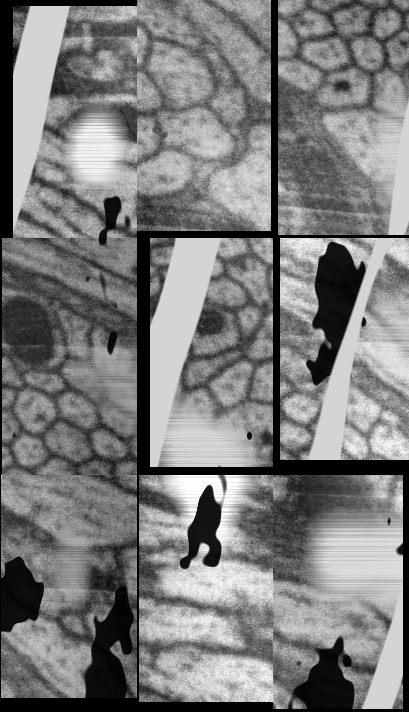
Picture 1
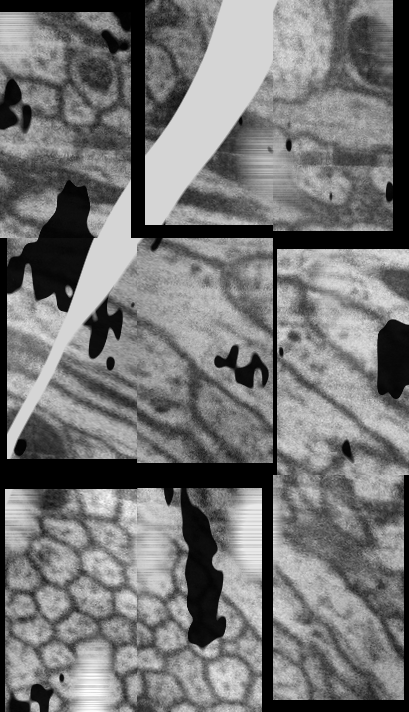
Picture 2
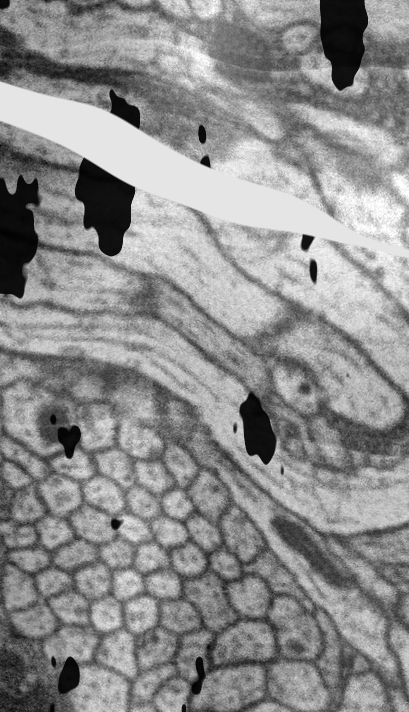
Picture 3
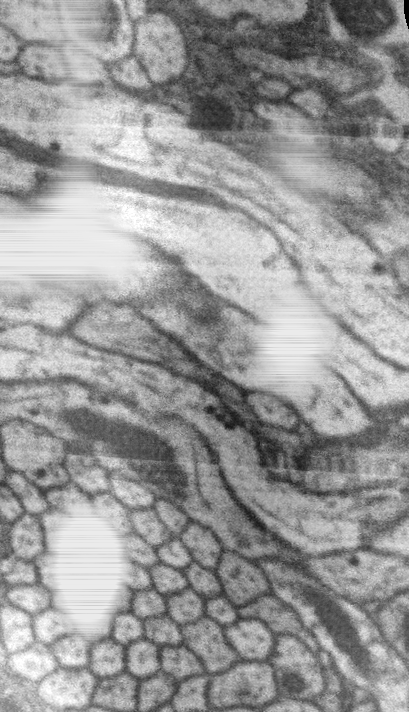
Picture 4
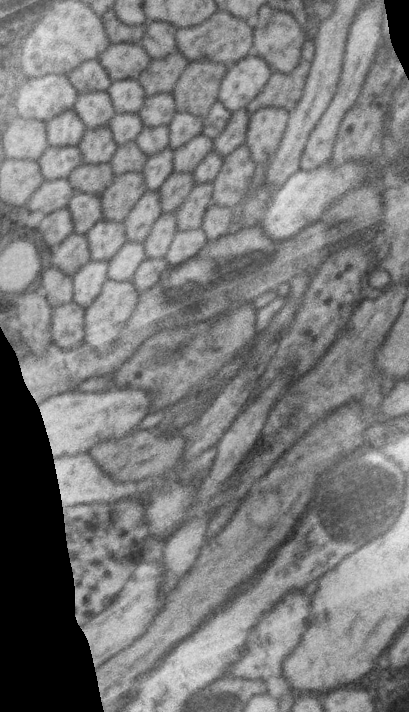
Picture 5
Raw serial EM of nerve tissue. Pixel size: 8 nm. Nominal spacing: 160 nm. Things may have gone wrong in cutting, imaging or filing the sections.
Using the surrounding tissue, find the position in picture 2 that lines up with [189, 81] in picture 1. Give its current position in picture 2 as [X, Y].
[280, 689]

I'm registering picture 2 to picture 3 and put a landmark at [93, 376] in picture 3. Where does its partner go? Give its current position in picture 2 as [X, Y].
[92, 418]

